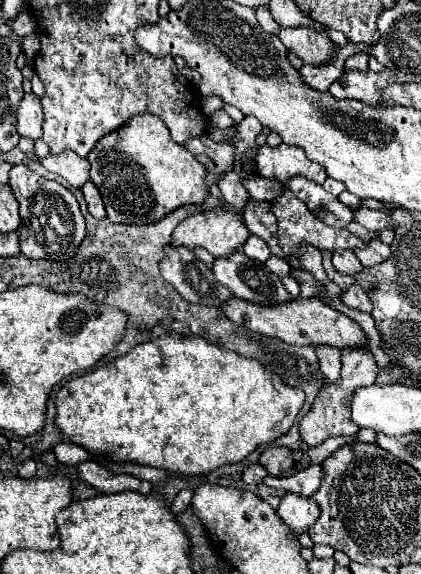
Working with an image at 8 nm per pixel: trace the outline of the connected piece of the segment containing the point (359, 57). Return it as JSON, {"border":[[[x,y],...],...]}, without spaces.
{"border":[[[354,54],[346,60],[348,70],[368,70],[368,56],[366,54]]]}

